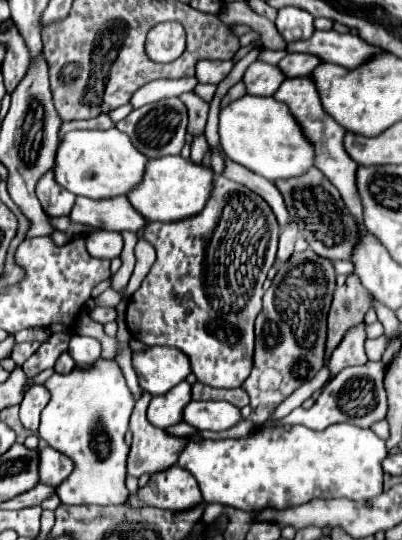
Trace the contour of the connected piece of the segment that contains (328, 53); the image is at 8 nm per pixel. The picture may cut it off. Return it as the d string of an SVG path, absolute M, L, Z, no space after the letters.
M315 30L309 40L295 40L287 44L287 52L313 54L323 62L333 62L343 68L357 68L379 48L359 40L357 34L339 34L335 30Z

